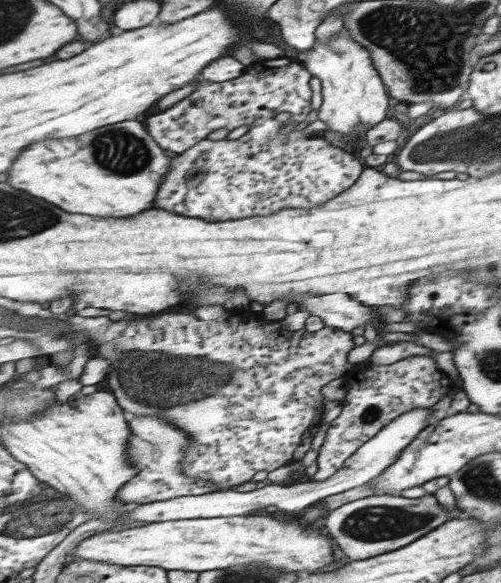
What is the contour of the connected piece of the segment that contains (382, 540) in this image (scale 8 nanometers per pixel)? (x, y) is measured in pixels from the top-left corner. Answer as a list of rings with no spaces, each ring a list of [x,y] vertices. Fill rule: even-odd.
[[[376,495],[344,505],[331,511],[324,520],[325,529],[350,561],[371,559],[397,551],[409,542],[439,529],[450,520],[450,515],[434,495],[406,499],[399,495]]]

